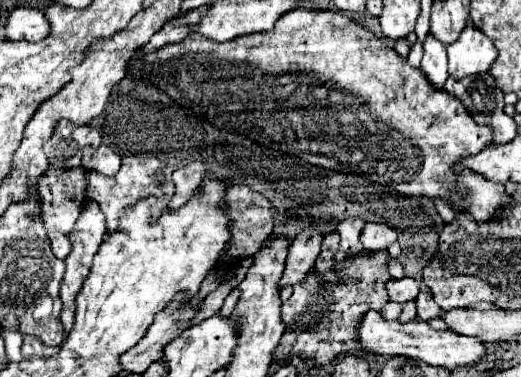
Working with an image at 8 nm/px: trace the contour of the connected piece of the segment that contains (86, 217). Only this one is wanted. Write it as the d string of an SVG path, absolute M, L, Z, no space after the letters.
M90 202L90 206L84 206L82 212L80 212L80 218L70 234L70 240L72 240L72 252L70 256L64 260L66 262L66 274L64 274L64 280L62 280L62 288L60 288L60 298L62 298L62 314L60 314L60 320L64 324L64 334L68 336L68 332L72 330L72 324L74 324L74 314L76 314L76 294L82 290L82 284L90 272L90 266L92 266L92 258L96 256L100 244L104 242L104 236L106 236L106 220L102 218L102 212L98 210L98 206L94 206L94 202Z

